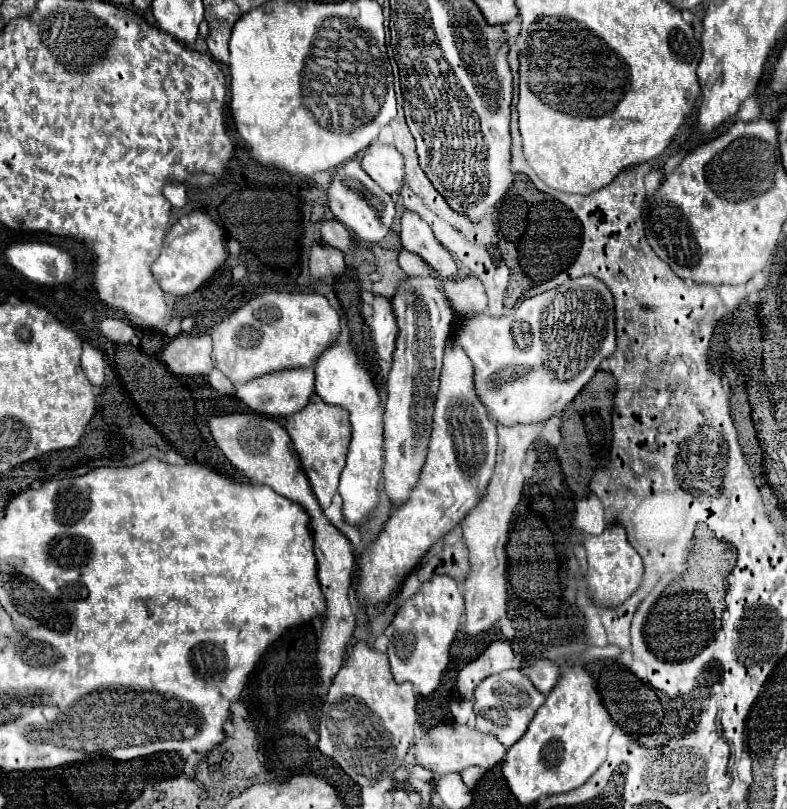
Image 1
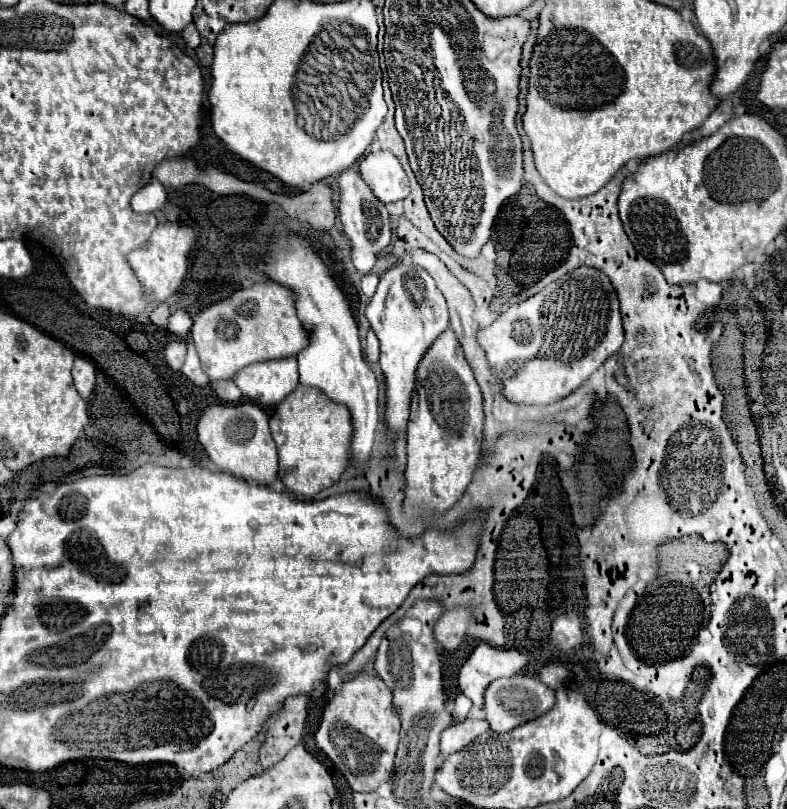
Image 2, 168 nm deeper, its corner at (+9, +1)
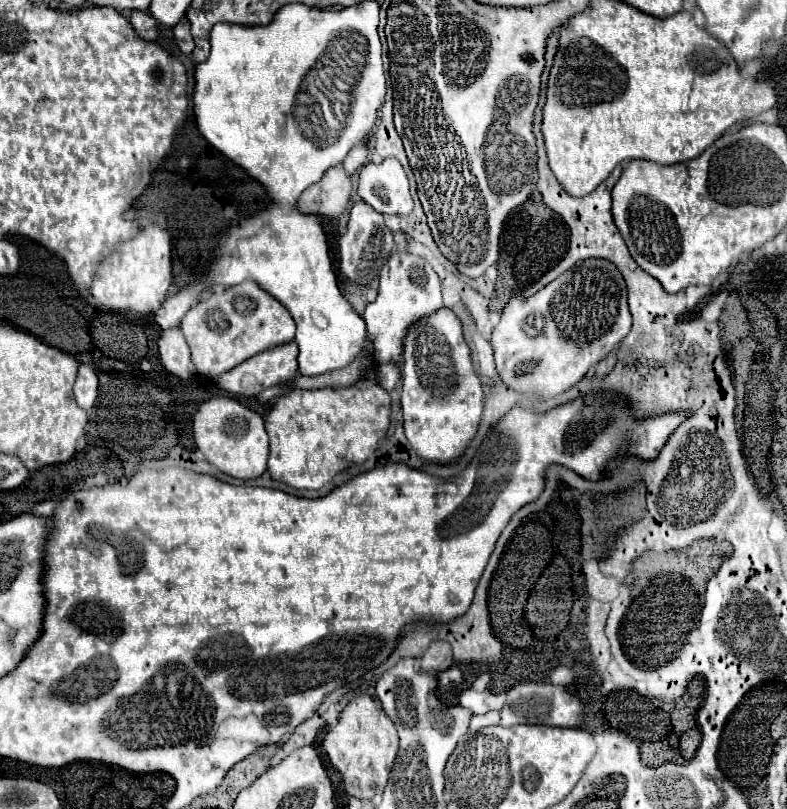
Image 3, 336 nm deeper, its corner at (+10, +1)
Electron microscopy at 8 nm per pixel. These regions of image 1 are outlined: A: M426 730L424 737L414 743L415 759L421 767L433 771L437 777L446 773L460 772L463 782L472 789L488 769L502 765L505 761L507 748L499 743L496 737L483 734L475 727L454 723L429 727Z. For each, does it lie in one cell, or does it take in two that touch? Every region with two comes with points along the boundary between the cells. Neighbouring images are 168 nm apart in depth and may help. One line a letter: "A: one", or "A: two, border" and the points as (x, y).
A: two, border (459, 771), (474, 765), (481, 766), (486, 771)

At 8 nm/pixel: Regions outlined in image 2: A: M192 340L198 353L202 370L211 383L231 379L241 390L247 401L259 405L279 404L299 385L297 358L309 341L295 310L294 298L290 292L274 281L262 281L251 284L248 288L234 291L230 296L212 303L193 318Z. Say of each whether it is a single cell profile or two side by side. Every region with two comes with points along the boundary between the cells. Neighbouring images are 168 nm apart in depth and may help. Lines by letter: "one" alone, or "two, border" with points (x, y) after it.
A: two, border (294, 357), (280, 357), (249, 363), (230, 378)

